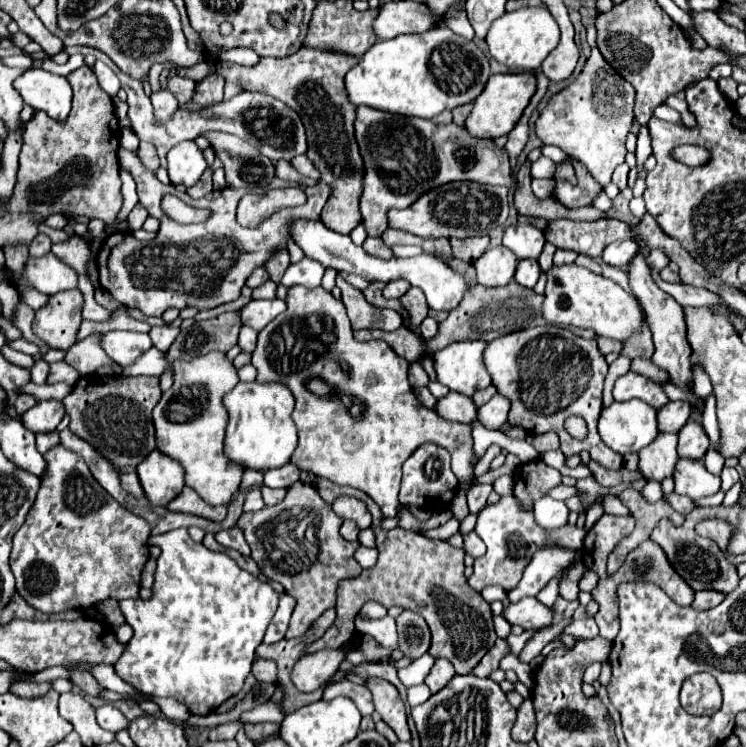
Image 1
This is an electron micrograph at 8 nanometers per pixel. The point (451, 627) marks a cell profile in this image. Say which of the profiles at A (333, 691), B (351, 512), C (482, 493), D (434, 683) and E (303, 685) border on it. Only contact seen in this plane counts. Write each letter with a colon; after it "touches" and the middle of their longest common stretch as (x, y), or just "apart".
A: apart
B: touches (368, 509)
C: apart
D: touches (449, 662)
E: touches (325, 648)

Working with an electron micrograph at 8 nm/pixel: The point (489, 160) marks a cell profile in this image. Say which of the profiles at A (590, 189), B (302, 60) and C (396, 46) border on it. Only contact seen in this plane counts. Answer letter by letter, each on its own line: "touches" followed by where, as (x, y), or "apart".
A: apart
B: touches (363, 164)
C: touches (394, 113)

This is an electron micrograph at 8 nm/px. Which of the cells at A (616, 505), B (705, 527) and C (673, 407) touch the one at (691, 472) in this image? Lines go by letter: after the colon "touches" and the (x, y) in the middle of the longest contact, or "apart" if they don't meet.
A: apart
B: apart
C: apart

